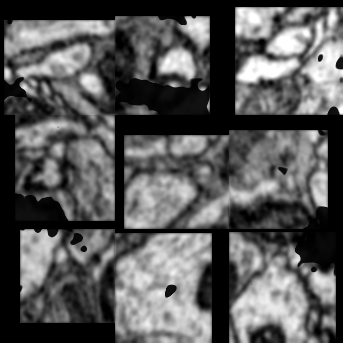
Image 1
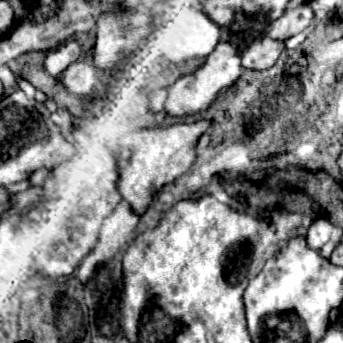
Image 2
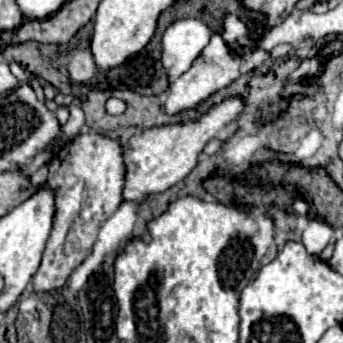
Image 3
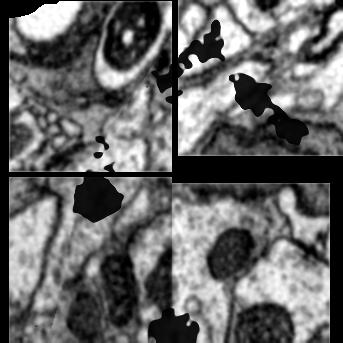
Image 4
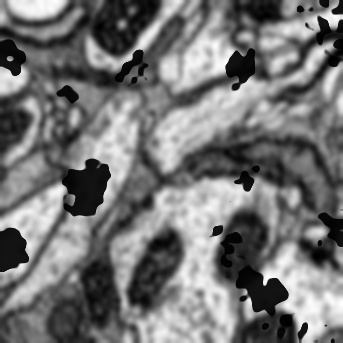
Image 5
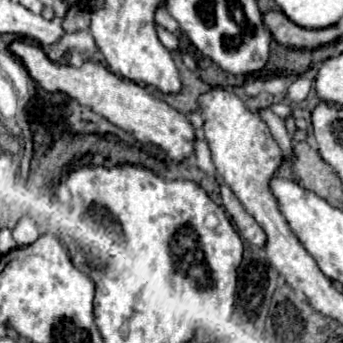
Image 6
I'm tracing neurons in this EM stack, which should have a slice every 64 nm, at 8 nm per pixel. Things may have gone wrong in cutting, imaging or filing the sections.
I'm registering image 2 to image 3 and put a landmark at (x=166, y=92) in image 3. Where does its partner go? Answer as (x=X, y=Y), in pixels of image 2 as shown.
(x=169, y=81)

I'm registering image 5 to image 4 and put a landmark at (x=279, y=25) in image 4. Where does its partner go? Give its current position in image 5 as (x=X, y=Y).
(x=266, y=54)

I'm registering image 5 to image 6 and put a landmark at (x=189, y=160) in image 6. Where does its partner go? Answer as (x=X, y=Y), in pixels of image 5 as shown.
(x=162, y=156)

